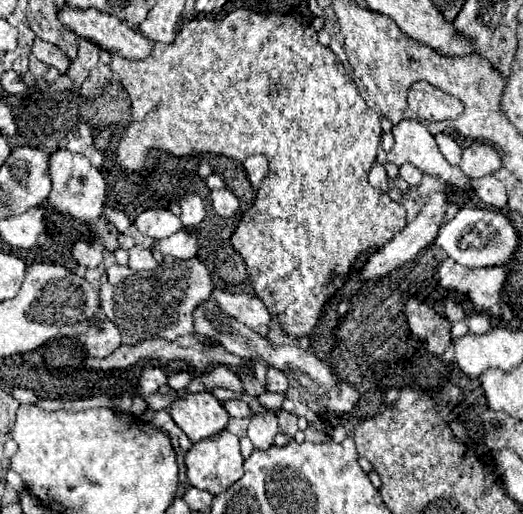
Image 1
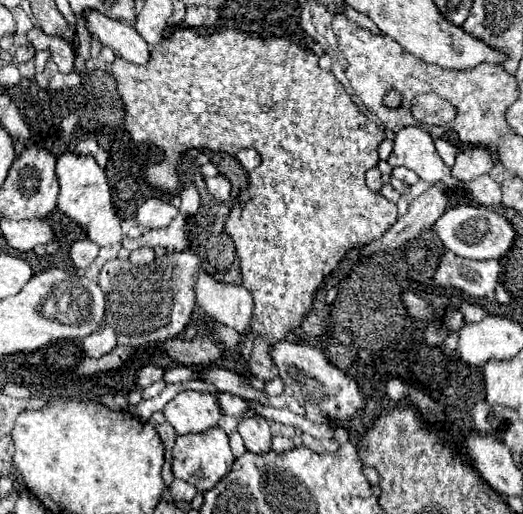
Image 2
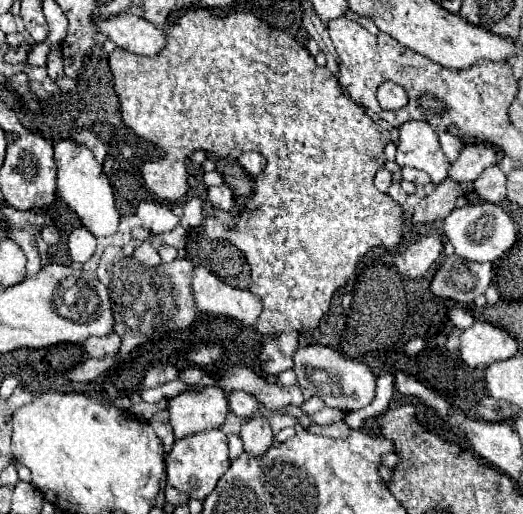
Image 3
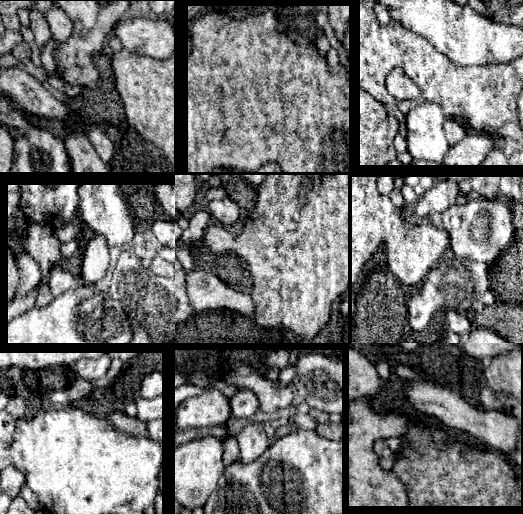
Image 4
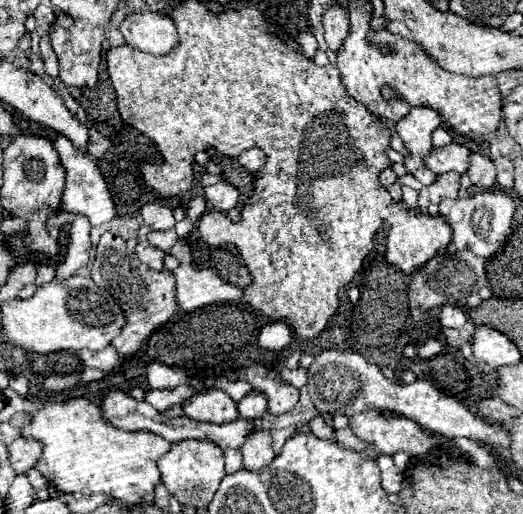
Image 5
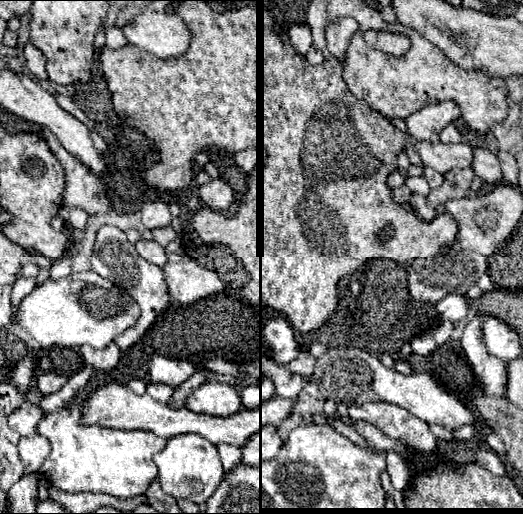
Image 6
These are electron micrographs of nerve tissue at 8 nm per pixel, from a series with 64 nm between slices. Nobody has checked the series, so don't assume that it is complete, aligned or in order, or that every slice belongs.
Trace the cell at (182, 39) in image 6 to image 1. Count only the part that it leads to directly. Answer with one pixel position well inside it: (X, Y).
(106, 32)

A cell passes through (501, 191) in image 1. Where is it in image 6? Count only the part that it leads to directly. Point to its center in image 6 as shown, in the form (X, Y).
(486, 166)

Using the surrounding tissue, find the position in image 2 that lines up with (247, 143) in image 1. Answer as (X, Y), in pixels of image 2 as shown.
(240, 140)

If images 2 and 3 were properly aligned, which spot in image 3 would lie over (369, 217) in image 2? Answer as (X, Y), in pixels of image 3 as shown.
(378, 218)

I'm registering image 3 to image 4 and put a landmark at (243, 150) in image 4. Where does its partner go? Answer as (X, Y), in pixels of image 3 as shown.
(227, 136)

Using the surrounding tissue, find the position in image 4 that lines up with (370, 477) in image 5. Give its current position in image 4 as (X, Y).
(368, 456)

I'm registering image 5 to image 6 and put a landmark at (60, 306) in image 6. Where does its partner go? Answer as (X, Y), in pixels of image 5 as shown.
(59, 314)

